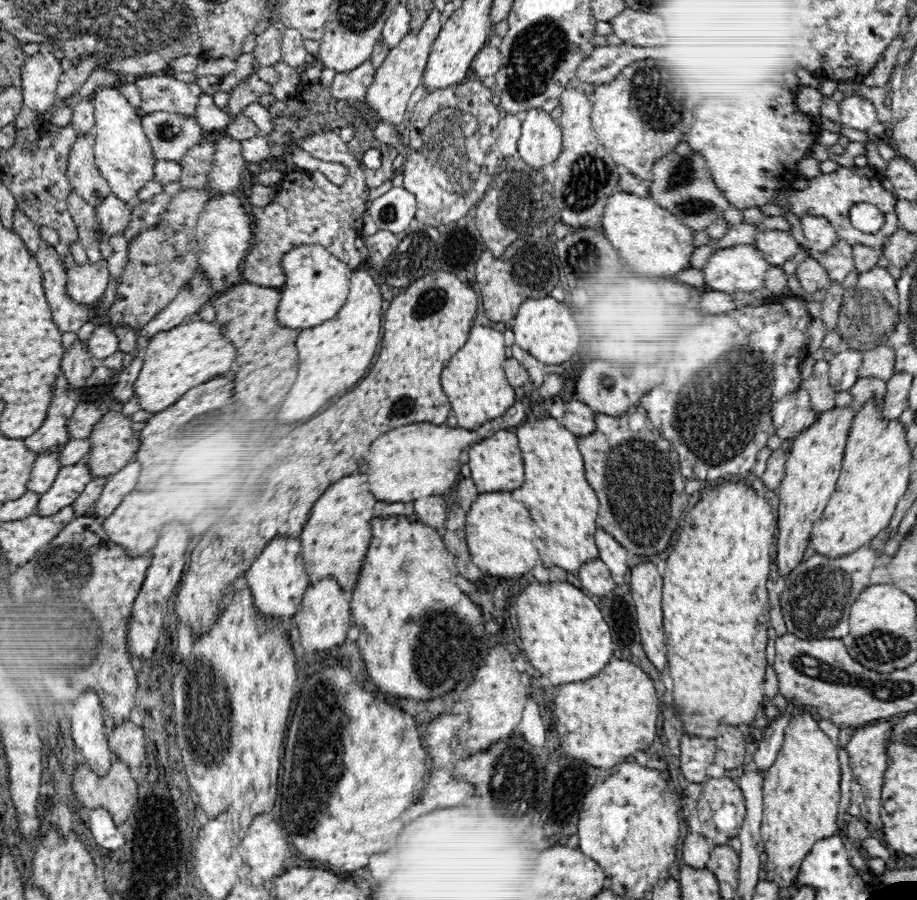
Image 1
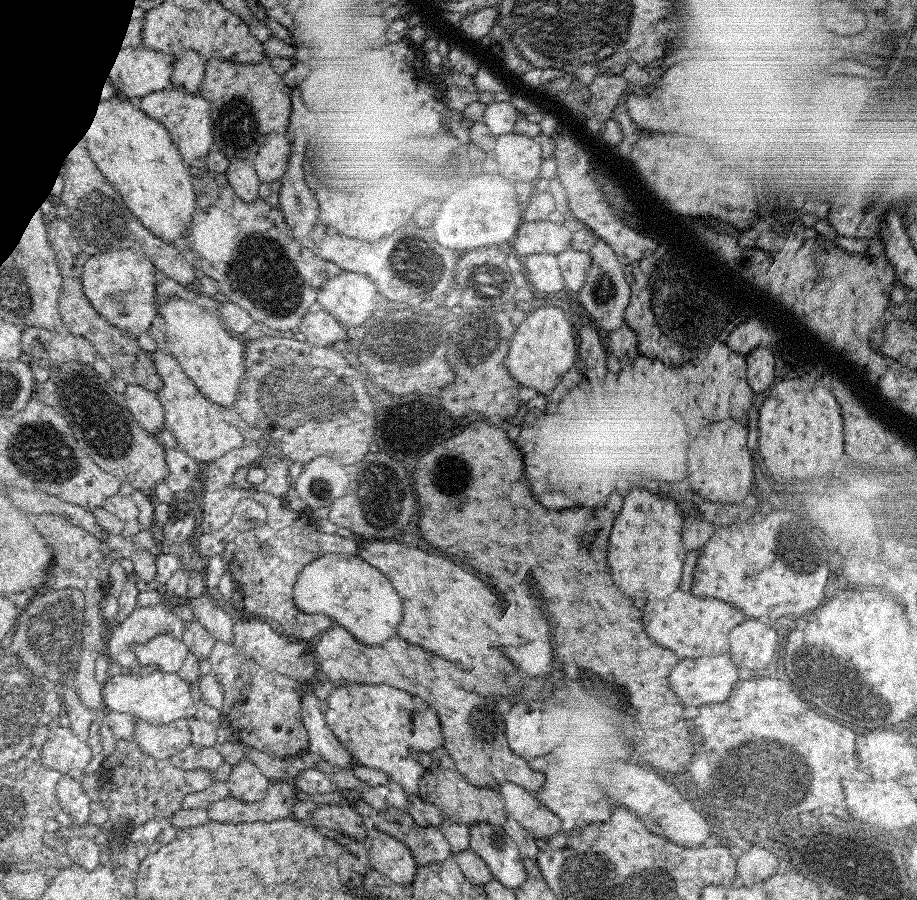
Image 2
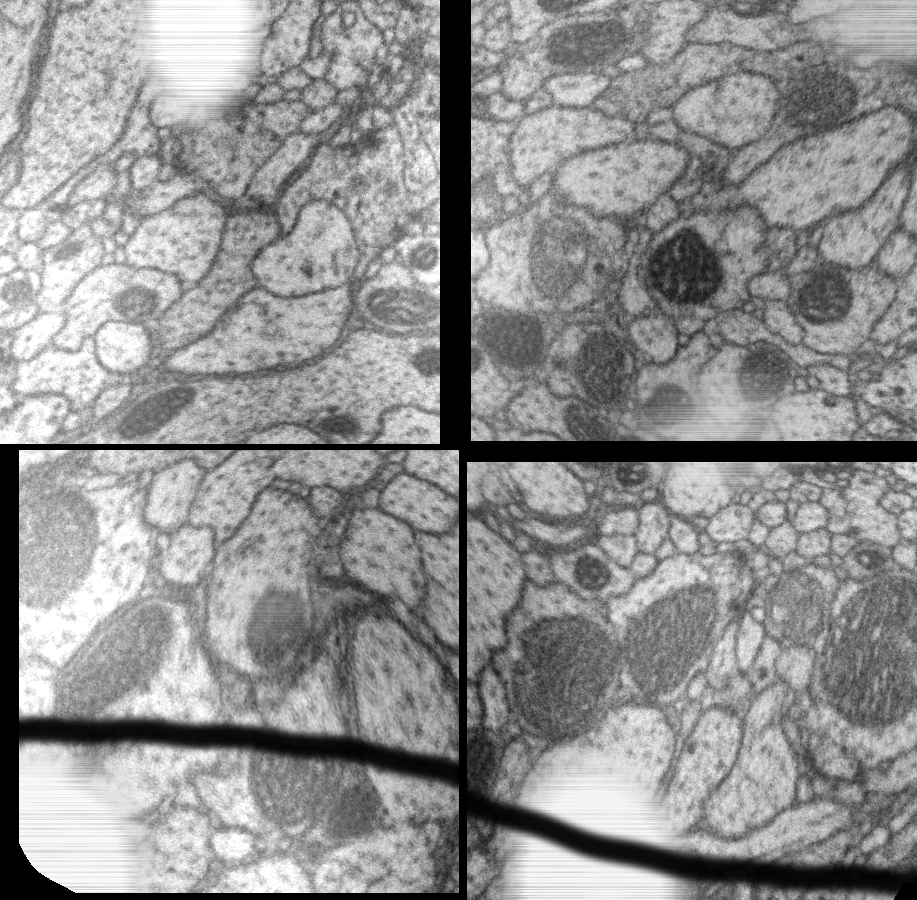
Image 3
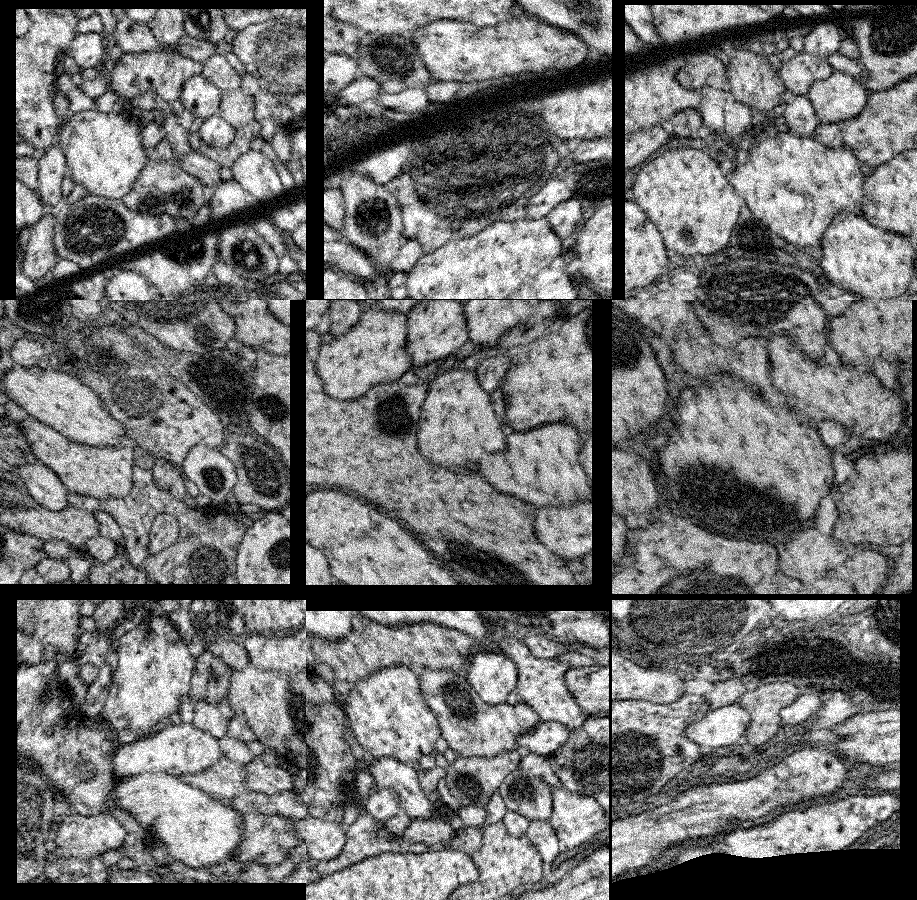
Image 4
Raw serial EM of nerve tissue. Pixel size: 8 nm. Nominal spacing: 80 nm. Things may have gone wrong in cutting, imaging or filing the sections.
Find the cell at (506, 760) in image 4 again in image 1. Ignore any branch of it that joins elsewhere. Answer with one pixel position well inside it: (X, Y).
(112, 450)

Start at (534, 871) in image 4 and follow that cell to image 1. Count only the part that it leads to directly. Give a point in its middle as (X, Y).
(6, 464)

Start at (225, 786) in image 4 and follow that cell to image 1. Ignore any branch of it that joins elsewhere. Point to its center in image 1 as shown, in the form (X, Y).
(86, 180)

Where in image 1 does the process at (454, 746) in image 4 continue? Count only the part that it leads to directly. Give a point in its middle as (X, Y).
(196, 416)

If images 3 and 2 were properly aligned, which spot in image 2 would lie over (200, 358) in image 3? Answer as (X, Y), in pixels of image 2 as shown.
(533, 664)

